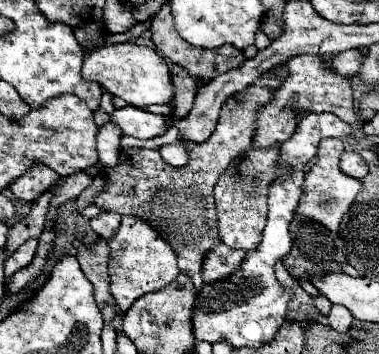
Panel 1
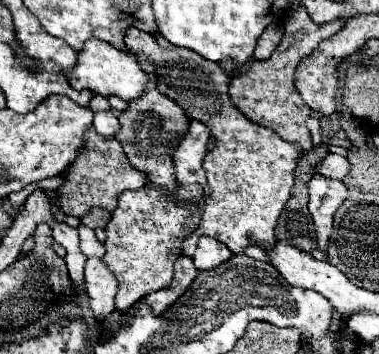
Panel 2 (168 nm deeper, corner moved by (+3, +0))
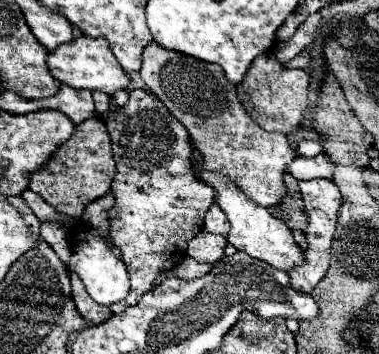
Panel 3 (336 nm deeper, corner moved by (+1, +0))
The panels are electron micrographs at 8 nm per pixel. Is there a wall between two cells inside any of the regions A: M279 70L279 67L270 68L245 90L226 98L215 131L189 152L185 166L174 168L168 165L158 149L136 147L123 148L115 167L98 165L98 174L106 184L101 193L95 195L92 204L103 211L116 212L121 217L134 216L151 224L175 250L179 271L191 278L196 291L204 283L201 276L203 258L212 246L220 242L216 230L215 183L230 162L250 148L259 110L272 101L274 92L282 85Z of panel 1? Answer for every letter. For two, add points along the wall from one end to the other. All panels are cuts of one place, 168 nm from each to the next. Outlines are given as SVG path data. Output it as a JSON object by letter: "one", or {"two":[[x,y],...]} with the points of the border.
{"A":"one"}

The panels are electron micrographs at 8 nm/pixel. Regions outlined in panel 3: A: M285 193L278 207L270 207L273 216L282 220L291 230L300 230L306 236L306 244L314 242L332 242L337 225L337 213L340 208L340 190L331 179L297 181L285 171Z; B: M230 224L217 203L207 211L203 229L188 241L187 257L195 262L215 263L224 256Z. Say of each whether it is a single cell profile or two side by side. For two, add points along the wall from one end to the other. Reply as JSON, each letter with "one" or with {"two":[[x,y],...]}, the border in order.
{"A":{"two":[[298,181],[297,186],[307,218],[303,231]]},"B":{"two":[[202,229],[214,233],[226,237]]}}

